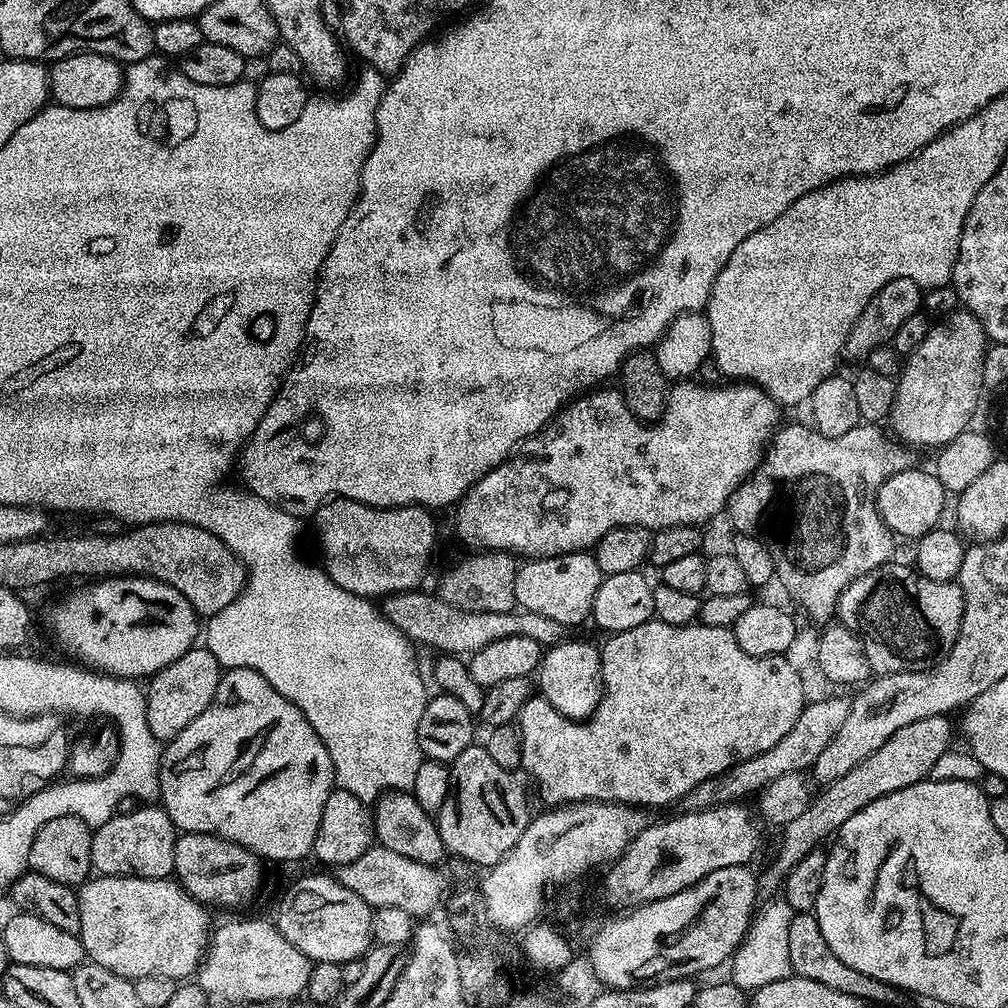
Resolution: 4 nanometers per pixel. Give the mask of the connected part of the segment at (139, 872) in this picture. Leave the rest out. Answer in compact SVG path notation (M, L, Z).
M136 807L140 808L134 809L133 812L121 811L93 831L92 867L101 876L169 879L174 873L174 846L178 829L163 807Z

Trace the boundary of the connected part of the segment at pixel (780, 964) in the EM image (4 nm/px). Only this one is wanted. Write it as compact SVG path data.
M784 899L769 900L772 901L761 912L759 909L753 917L744 940L730 957L731 983L737 984L746 994L758 990L758 986L766 986L770 982L779 982L782 978L790 978L794 975L790 966L790 922L794 913Z

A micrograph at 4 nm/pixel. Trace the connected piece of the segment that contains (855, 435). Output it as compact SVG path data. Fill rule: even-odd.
M861 422L856 425L854 430L846 430L846 434L838 434L838 438L826 438L826 434L818 434L815 428L804 424L788 424L777 431L772 437L760 463L759 468L745 480L744 484L734 493L731 500L728 501L726 509L727 515L732 515L732 524L736 527L737 533L745 536L759 536L764 541L764 545L770 550L770 554L774 558L774 566L776 567L775 579L784 583L784 588L804 607L804 612L812 620L827 621L828 615L837 611L840 603L840 596L853 582L860 576L864 576L870 570L880 568L882 565L889 563L893 559L892 556L892 540L894 541L894 533L886 526L886 522L880 516L880 508L876 505L876 492L886 482L886 478L890 478L895 472L900 472L906 467L904 460L905 445L899 439L887 436L883 432L883 427L877 426L872 422Z

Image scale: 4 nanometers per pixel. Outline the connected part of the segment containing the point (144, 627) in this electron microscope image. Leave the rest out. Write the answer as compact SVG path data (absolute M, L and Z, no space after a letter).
M112 574L85 584L88 584L85 588L74 589L52 612L52 632L57 642L70 655L77 656L81 665L105 676L151 678L158 670L170 666L174 658L182 658L182 654L197 643L198 617L192 603L161 580L135 574Z

